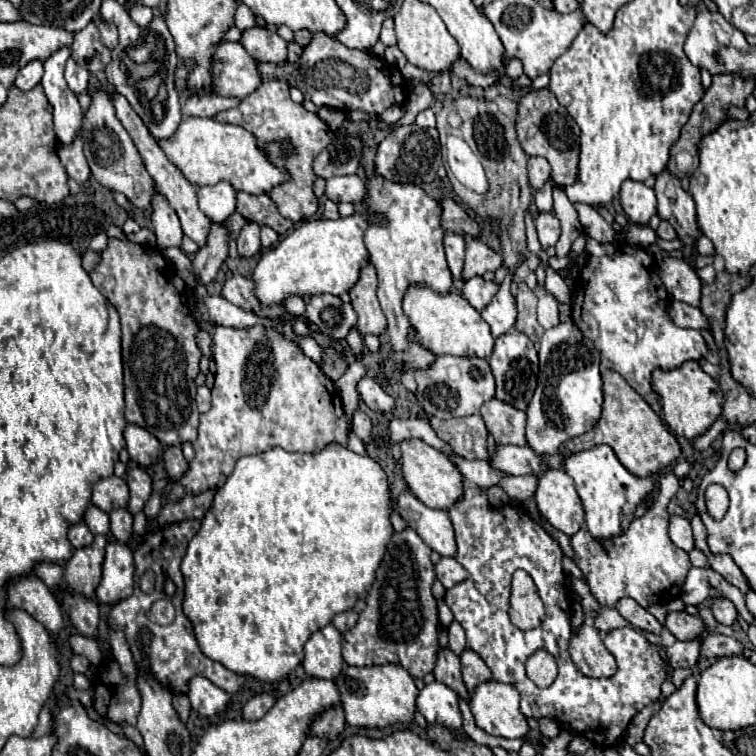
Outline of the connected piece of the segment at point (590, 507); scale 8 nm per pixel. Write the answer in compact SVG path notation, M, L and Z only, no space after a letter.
M606 444L568 454L564 460L564 470L574 480L576 492L584 504L586 528L596 540L604 540L604 538L622 534L628 528L630 520L634 518L636 506L652 494L654 484L658 480L656 476L638 478L638 476L630 474L620 464L620 460L614 456L614 450Z

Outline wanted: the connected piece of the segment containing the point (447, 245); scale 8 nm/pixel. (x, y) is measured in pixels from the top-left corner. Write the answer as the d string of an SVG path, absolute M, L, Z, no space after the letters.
M448 232L444 236L444 250L450 272L454 278L462 278L462 262L464 262L464 236Z

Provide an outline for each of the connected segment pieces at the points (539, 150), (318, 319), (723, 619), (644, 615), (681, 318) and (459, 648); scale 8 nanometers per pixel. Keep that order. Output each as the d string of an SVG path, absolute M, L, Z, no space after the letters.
M532 90L522 96L516 116L518 140L528 156L544 156L552 166L552 180L556 186L566 188L578 180L578 160L580 160L580 128L568 114L568 110L556 100L548 90Z
M312 296L306 306L306 318L318 326L320 334L330 340L344 340L356 326L356 312L338 296Z
M716 598L710 608L712 608L714 618L716 618L720 624L726 624L726 626L732 626L734 620L736 620L736 616L738 616L734 604L732 604L728 598Z
M630 598L618 600L616 610L622 614L624 620L628 620L638 630L646 630L646 632L652 632L652 634L660 634L662 632L662 624L652 614L648 614L640 604L636 604Z
M672 302L670 308L668 308L668 316L672 318L672 322L680 328L694 328L694 330L700 330L700 328L708 328L706 324L706 316L702 316L700 308L694 308L694 306L688 306L684 302Z
M453 621L451 625L447 628L449 648L457 655L460 656L464 648L466 647L466 635L464 629L458 624L458 622Z

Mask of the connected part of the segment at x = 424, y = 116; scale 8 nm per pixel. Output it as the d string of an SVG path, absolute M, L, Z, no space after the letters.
M432 108L428 110L422 110L418 116L416 116L416 124L422 126L422 128L430 128L430 126L436 126L436 114Z

